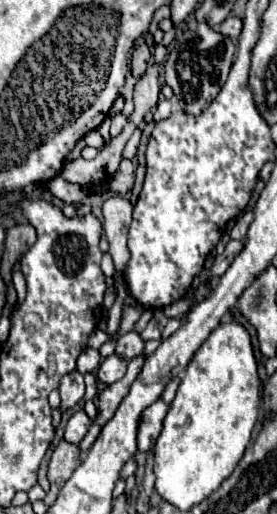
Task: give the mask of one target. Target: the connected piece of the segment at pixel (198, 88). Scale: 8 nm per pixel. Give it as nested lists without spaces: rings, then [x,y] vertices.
[[[190,21],[188,39],[174,39],[168,49],[170,55],[168,61],[164,61],[166,83],[174,89],[174,95],[186,113],[200,115],[214,101],[214,97],[226,83],[228,71],[232,67],[232,55],[236,49],[234,41],[214,31],[208,23]]]

